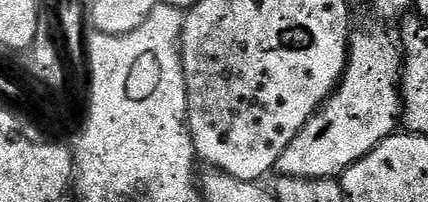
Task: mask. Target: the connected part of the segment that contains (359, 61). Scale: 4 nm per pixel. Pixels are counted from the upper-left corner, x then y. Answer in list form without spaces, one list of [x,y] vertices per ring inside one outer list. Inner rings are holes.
[[[356,32],[350,36],[348,62],[344,66],[344,75],[336,85],[336,91],[321,104],[315,116],[309,118],[306,126],[298,130],[294,142],[282,150],[275,171],[280,176],[302,178],[303,180],[327,180],[339,177],[351,164],[370,154],[379,144],[393,135],[398,128],[398,119],[402,114],[400,99],[400,74],[402,71],[402,54],[398,44],[384,32]]]

